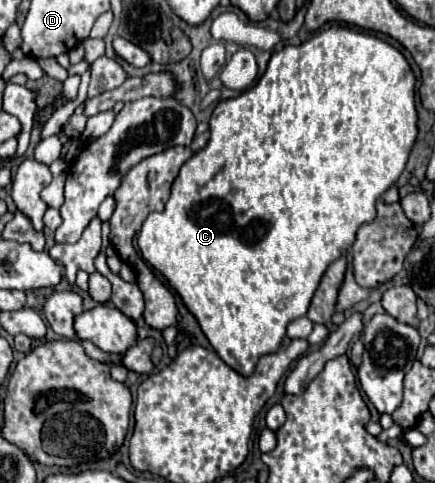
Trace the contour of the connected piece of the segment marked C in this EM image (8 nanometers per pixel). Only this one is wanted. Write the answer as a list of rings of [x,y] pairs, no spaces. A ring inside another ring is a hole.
[[[330,26],[298,46],[284,46],[280,52],[272,54],[266,72],[254,86],[250,86],[236,98],[222,100],[214,108],[212,118],[210,118],[208,146],[202,148],[200,152],[196,152],[182,166],[182,170],[172,186],[172,196],[166,202],[164,212],[150,214],[146,218],[146,222],[142,224],[142,230],[138,234],[138,248],[140,248],[142,258],[152,268],[156,268],[158,272],[162,272],[168,278],[168,282],[182,296],[188,310],[196,316],[196,320],[198,320],[202,332],[206,334],[206,338],[210,340],[212,348],[240,376],[250,376],[254,372],[260,356],[272,354],[280,348],[282,338],[286,336],[286,326],[292,320],[306,314],[312,294],[314,294],[314,288],[318,288],[318,280],[322,278],[322,272],[328,268],[330,262],[338,260],[338,256],[342,256],[352,246],[352,242],[356,240],[356,230],[362,224],[372,222],[376,218],[376,200],[392,184],[396,184],[396,180],[404,172],[408,154],[410,154],[412,144],[418,136],[418,126],[416,126],[418,112],[416,112],[416,104],[414,104],[414,88],[416,88],[416,76],[414,76],[408,60],[404,58],[404,54],[372,34],[356,32],[356,30],[342,28],[342,26]],[[208,182],[212,182],[212,186],[206,192]],[[234,194],[236,196],[240,194],[246,200],[244,206],[236,208],[236,214],[230,212]]]

